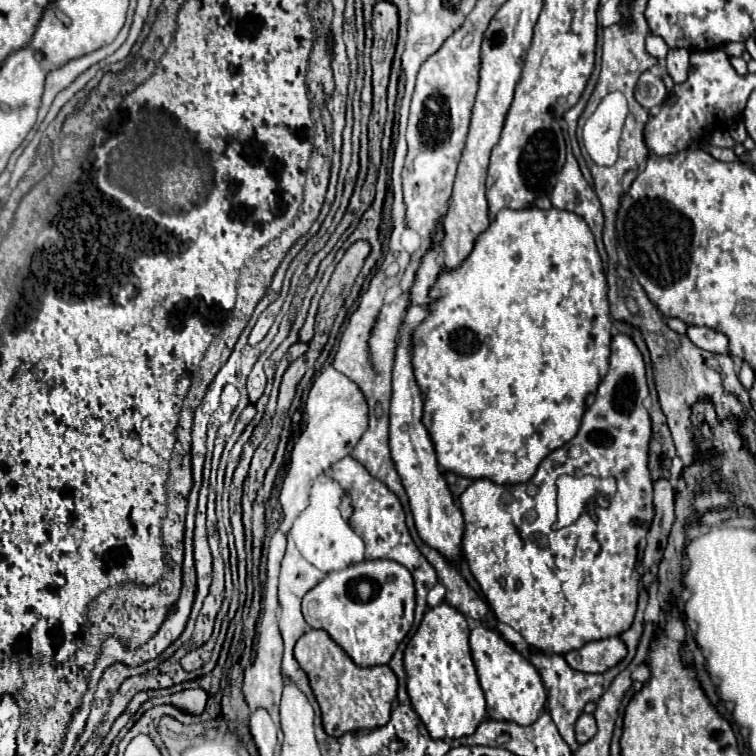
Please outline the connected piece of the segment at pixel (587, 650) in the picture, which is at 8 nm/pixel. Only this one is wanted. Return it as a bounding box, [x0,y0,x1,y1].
[564,637,626,673]

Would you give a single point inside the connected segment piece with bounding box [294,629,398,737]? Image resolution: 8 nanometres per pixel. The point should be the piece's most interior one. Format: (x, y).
(350, 697)

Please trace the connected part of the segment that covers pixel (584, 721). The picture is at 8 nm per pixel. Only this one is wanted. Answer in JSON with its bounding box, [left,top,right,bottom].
[576,713,596,743]

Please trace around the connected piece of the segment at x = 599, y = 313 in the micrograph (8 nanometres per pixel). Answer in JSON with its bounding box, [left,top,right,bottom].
[410,205,612,485]

